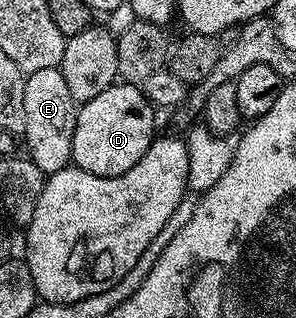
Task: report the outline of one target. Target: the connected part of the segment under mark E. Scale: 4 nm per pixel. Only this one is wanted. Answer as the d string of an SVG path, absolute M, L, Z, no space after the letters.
M61 67L48 70L36 70L26 76L24 82L24 148L27 148L28 158L43 174L59 172L71 167L74 155L72 154L72 138L76 130L78 108L72 94L68 94L68 86L64 82Z

